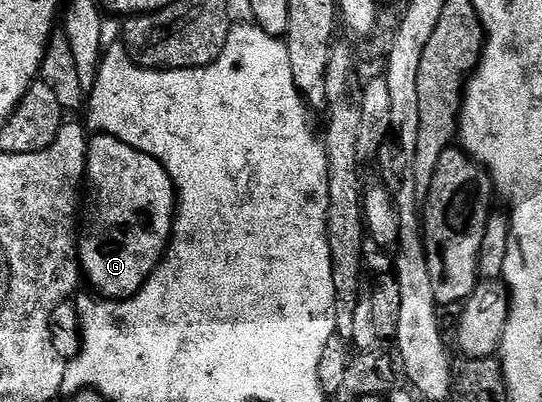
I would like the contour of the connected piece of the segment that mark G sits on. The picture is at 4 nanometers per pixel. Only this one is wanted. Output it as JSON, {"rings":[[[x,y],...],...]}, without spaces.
{"rings":[[[95,134],[87,145],[85,184],[91,187],[91,221],[87,237],[78,241],[79,263],[100,297],[126,298],[134,295],[159,267],[173,236],[173,217],[177,212],[177,189],[161,161],[139,152],[112,136]]]}

